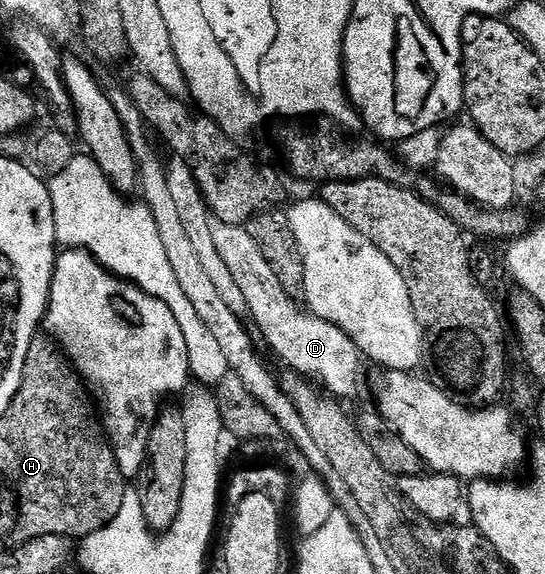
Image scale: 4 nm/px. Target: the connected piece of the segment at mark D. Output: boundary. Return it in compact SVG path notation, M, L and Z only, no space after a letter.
M211 218L210 224L216 249L232 272L236 285L240 285L249 318L254 318L263 341L291 367L287 367L291 372L315 384L323 383L327 387L325 390L339 400L356 398L362 391L366 375L362 372L364 356L349 331L322 319L313 310L305 311L298 304L299 300L288 294L284 285L280 285L276 273L272 273L272 265L264 261L260 245L256 245L245 225L228 225L228 221L216 218Z

